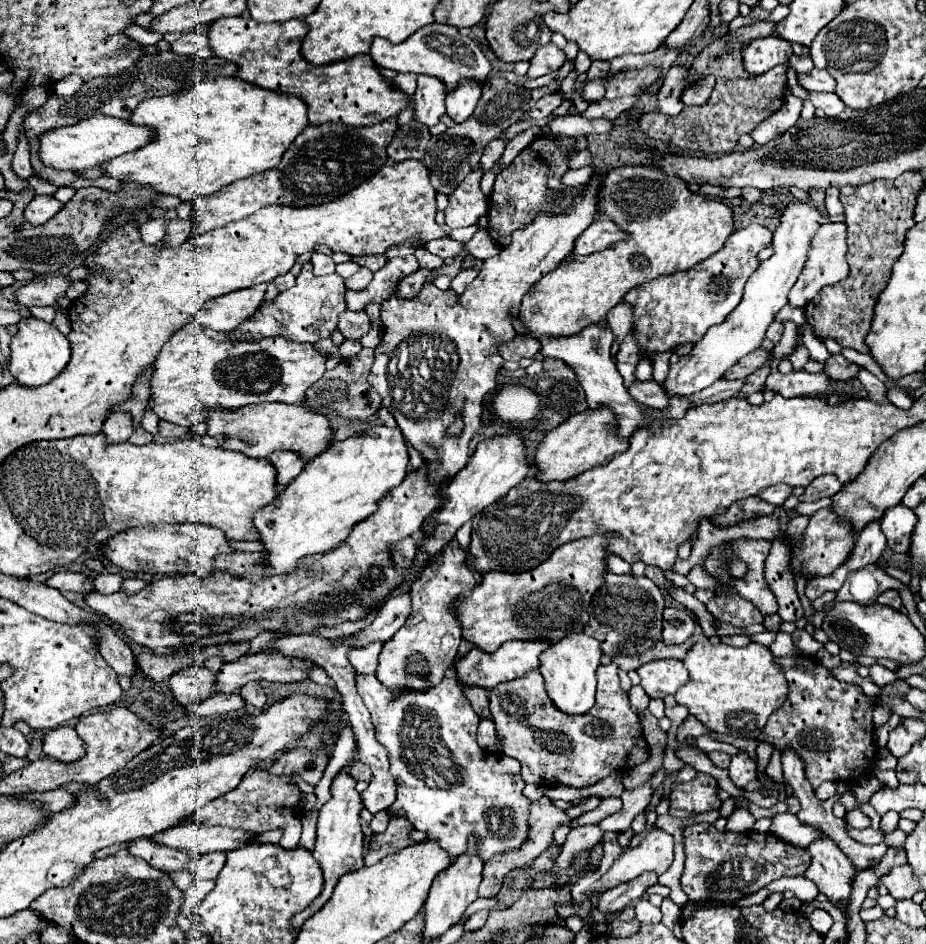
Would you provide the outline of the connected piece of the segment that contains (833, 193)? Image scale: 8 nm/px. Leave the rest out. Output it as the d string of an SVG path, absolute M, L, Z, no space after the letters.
M830 187L826 189L826 209L828 209L828 215L834 217L834 215L842 215L842 205L838 201L838 189L836 187Z

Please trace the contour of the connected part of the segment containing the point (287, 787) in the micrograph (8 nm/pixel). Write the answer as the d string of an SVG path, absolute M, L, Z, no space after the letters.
M254 769L250 771L242 781L236 791L230 791L228 795L222 795L220 799L214 799L210 805L194 813L192 821L206 823L206 825L224 825L232 829L242 829L250 833L262 833L262 825L280 825L284 831L280 837L280 845L284 849L292 849L300 841L302 833L302 823L300 823L300 791L290 785L292 777L288 775L270 775L268 771Z

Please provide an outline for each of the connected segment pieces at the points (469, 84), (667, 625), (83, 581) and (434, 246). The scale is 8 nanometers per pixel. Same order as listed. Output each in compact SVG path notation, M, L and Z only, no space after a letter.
M462 81L452 93L446 95L446 115L454 123L462 123L468 119L480 99L482 87L476 81Z
M666 607L662 641L666 645L680 645L692 637L696 625L698 623L696 623L692 611L688 611L684 607Z
M58 571L46 579L48 587L54 587L58 591L76 591L76 593L88 593L92 591L92 577L84 573L72 573L72 571Z
M442 237L442 239L434 239L432 243L426 243L424 247L432 255L438 255L442 259L450 259L450 257L454 257L462 249L462 243L450 239L450 237Z

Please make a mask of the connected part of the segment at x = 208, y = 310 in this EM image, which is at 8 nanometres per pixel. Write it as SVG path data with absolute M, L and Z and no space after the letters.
M266 285L246 287L244 291L232 291L232 295L222 295L204 305L196 315L200 325L216 331L232 331L242 321L246 321L256 307L264 301Z

